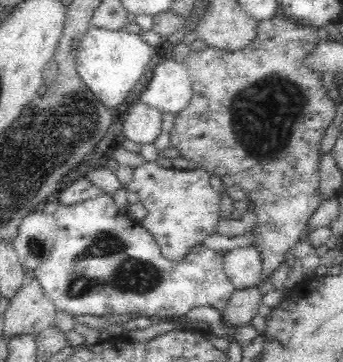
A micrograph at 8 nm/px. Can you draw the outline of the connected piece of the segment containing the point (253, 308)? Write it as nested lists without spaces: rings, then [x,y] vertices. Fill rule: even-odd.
[[[258,286],[234,290],[225,309],[219,311],[221,321],[230,326],[242,326],[258,319],[261,291]]]

